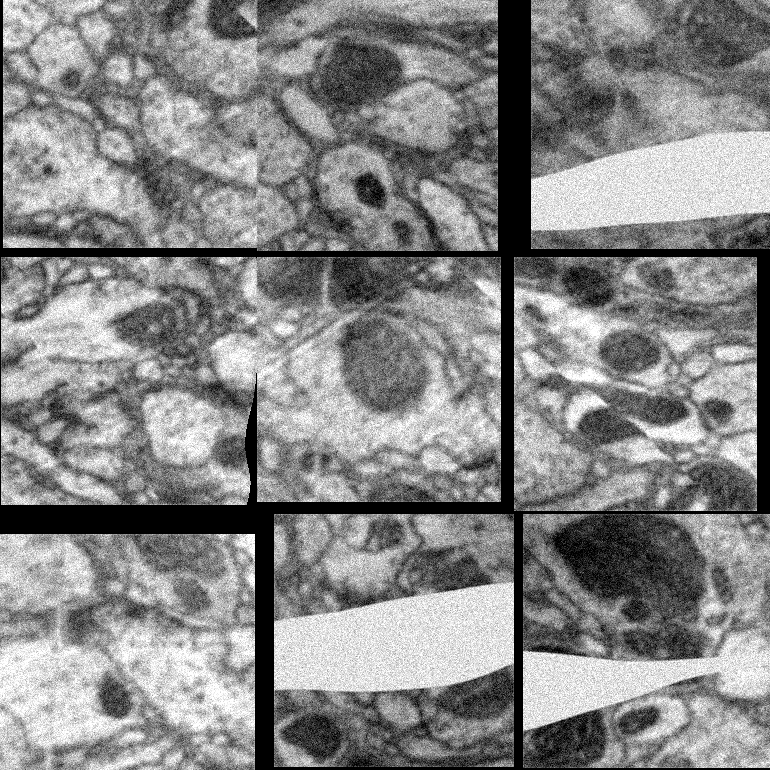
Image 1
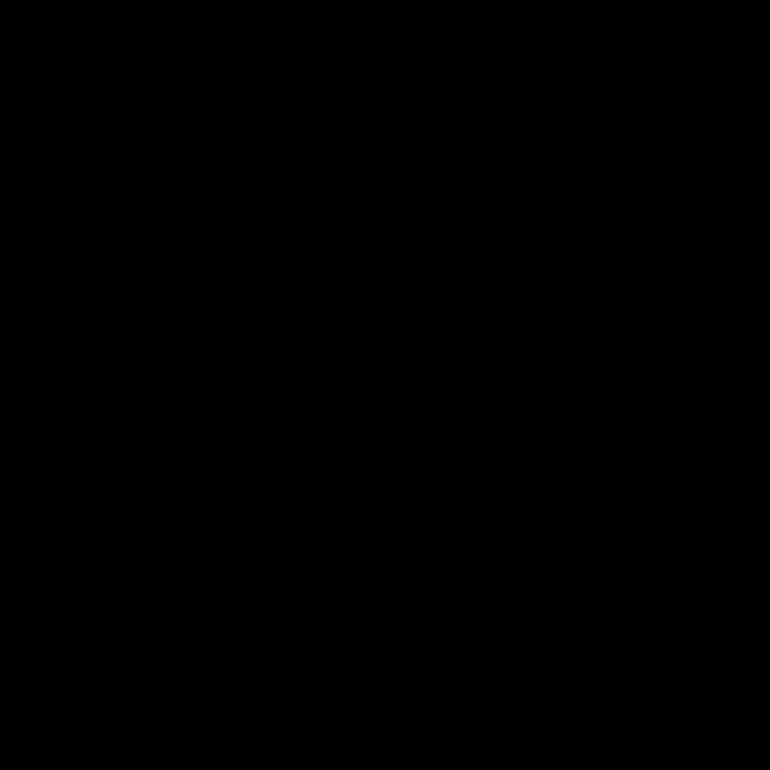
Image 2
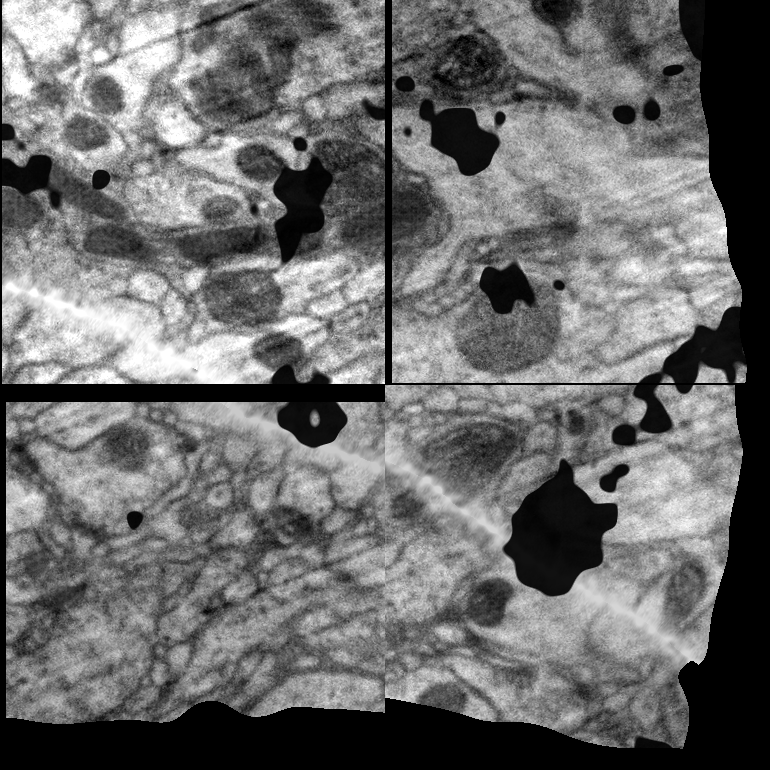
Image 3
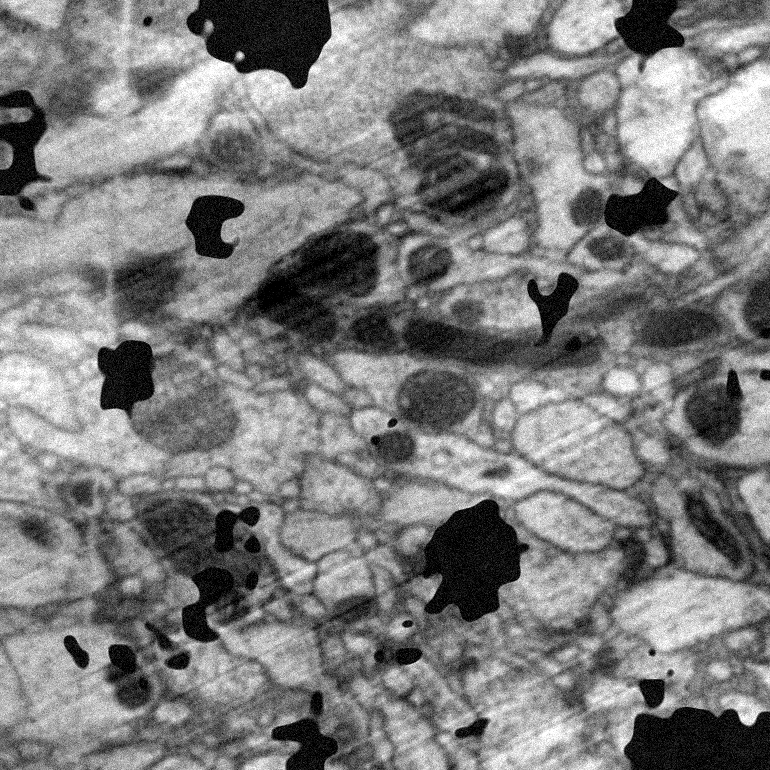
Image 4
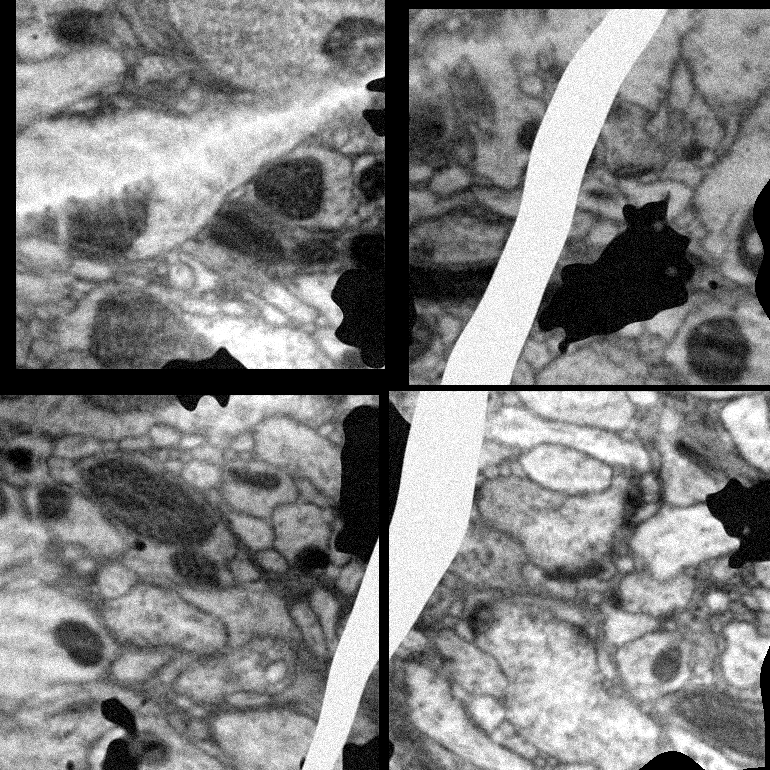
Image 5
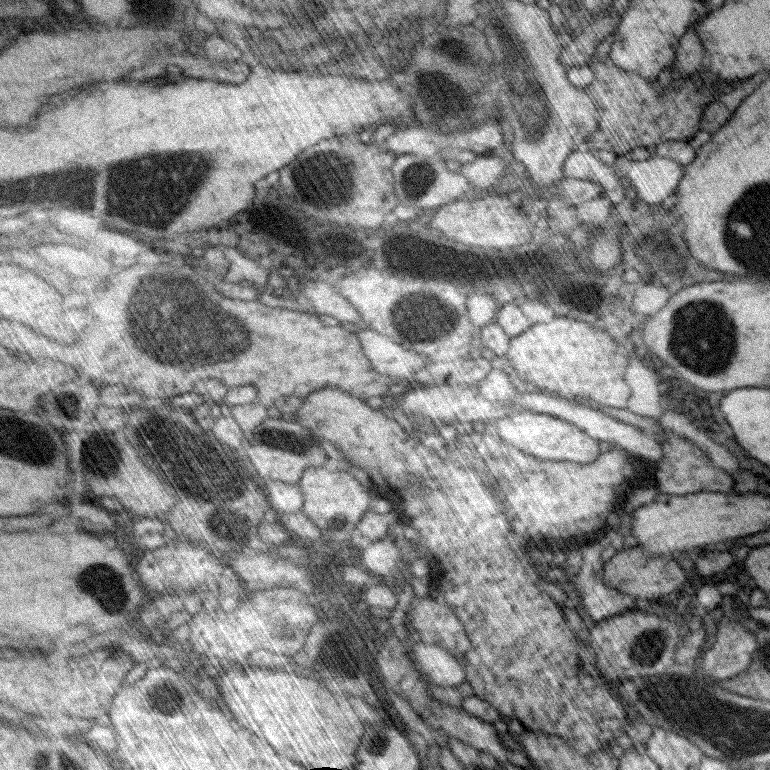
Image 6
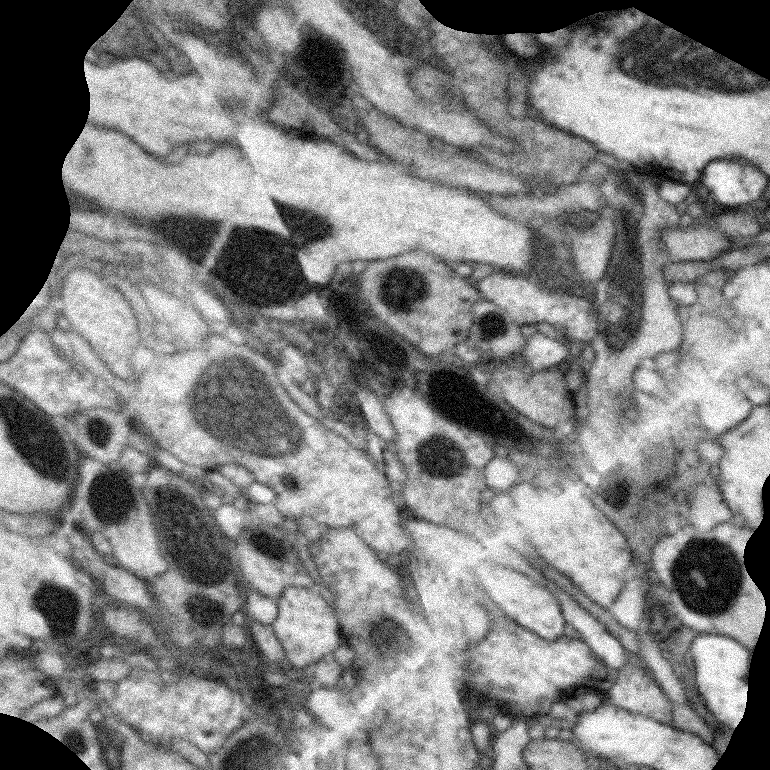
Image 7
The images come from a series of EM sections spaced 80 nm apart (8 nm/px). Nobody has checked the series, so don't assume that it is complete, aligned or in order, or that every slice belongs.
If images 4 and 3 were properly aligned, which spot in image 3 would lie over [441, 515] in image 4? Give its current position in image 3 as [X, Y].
[212, 418]

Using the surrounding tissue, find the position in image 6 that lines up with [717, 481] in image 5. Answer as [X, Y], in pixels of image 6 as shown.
[716, 473]

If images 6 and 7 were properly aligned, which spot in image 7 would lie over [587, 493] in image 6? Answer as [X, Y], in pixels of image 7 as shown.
[537, 669]

